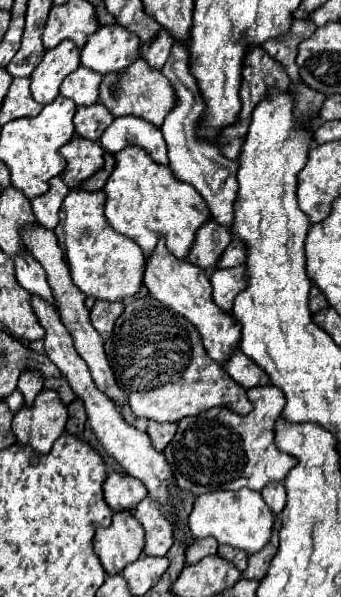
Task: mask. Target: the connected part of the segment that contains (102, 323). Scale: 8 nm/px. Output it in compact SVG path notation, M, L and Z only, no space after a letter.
M95 302L91 310L91 324L97 328L99 334L109 334L123 308L123 302Z

